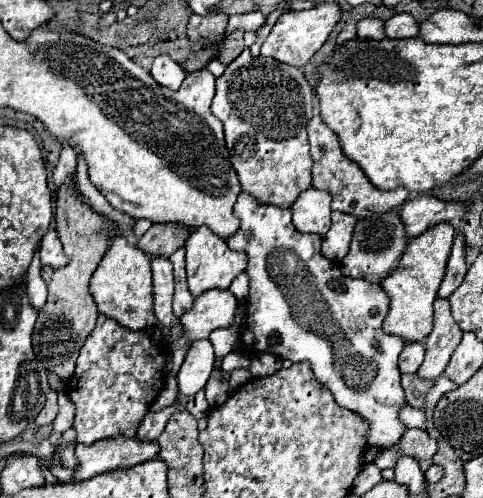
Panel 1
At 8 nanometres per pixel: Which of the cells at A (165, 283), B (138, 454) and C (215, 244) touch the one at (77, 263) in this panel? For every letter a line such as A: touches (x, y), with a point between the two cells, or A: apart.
A: apart
B: apart
C: apart

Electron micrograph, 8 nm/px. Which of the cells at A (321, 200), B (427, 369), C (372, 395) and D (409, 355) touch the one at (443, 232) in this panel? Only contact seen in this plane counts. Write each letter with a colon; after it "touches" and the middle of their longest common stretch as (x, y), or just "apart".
A: apart
B: touches (432, 319)
C: touches (386, 315)
D: touches (414, 342)

